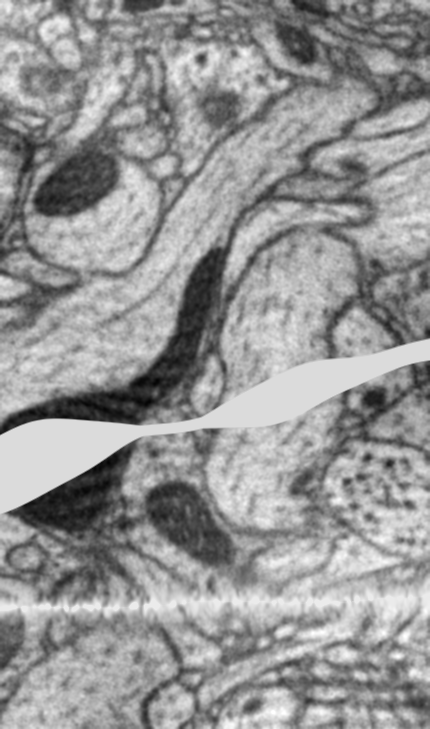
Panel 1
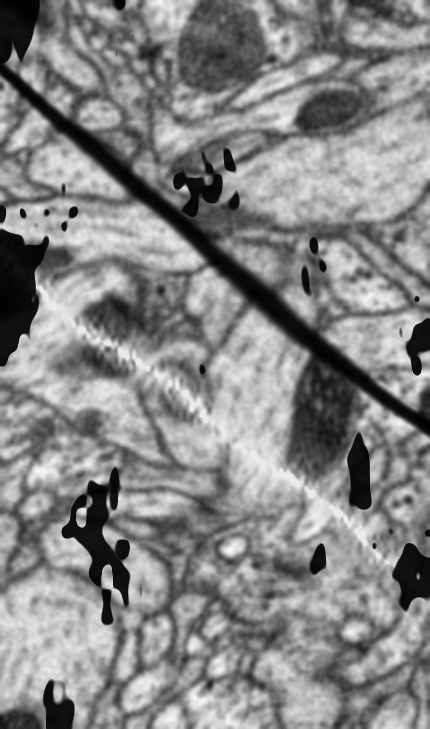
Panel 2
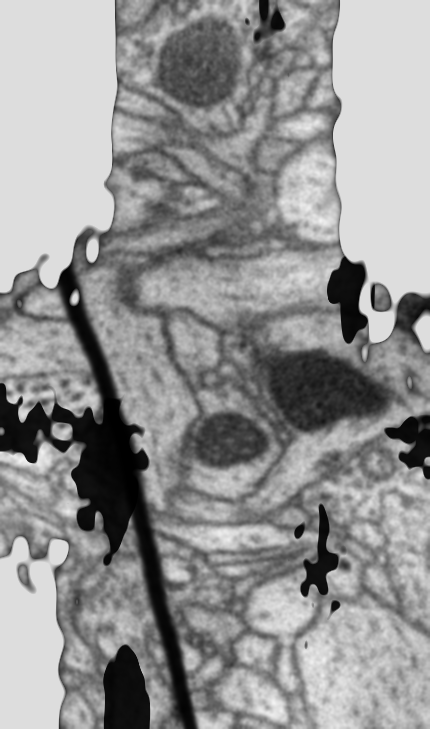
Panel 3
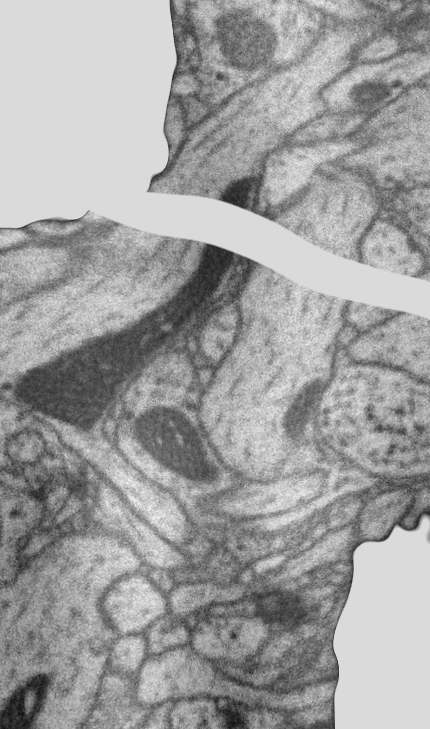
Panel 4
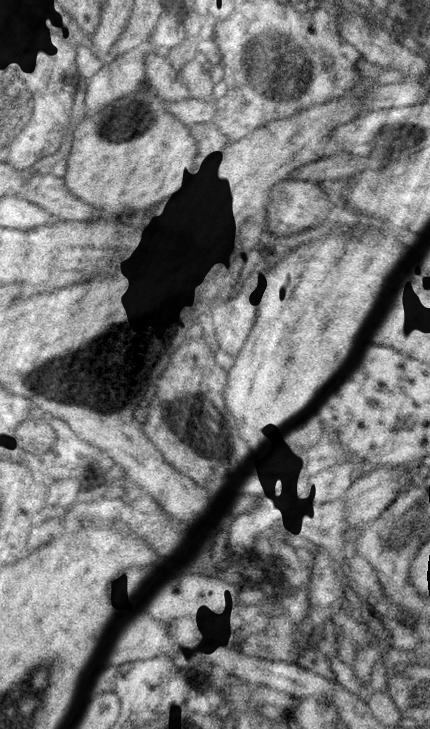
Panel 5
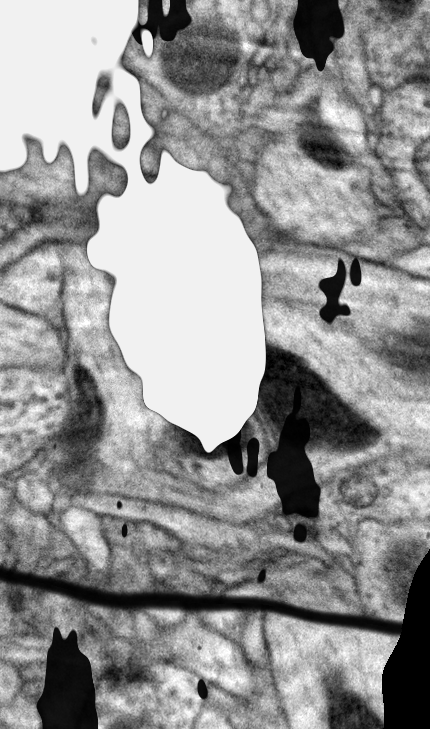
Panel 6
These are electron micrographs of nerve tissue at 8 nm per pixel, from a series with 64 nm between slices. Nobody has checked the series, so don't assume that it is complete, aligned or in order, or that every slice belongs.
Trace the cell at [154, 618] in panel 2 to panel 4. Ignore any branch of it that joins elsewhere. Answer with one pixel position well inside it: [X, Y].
[172, 631]

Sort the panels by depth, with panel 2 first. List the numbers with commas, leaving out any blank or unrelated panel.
2, 3, 6, 5, 4, 1

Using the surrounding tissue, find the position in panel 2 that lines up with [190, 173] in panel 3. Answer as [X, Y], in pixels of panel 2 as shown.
[217, 158]

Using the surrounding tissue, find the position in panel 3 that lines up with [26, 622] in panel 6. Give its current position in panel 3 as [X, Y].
[96, 657]

